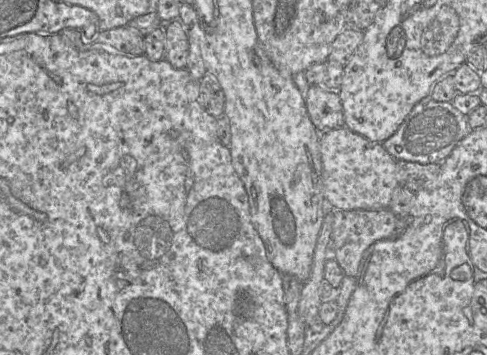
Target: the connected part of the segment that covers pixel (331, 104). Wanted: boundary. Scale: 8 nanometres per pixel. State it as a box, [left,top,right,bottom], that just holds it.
[304,85,345,130]

